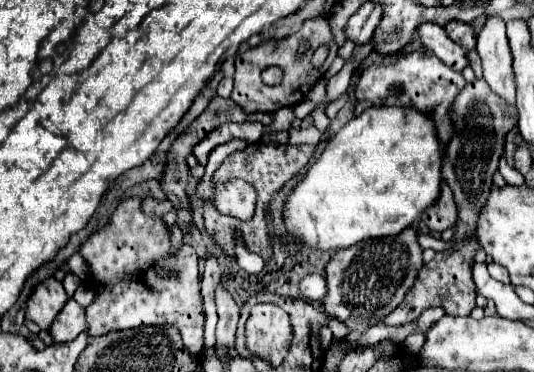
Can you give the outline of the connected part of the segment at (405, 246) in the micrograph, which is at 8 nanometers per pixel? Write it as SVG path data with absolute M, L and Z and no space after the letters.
M407 227L399 235L361 241L349 249L341 249L327 263L329 297L325 297L325 313L337 317L349 329L365 331L391 313L405 297L419 269L423 267L423 249L415 227Z

